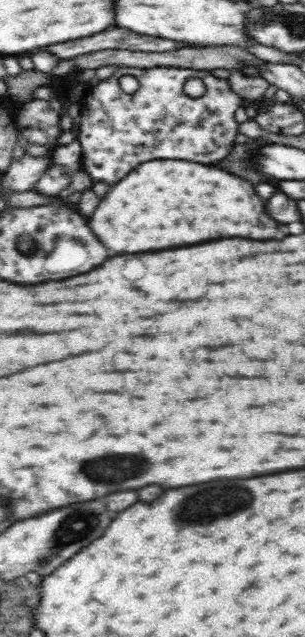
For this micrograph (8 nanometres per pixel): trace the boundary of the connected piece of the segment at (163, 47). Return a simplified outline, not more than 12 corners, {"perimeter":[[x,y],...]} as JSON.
{"perimeter":[[115,27],[43,50],[68,60],[105,49],[160,53],[186,45]]}

